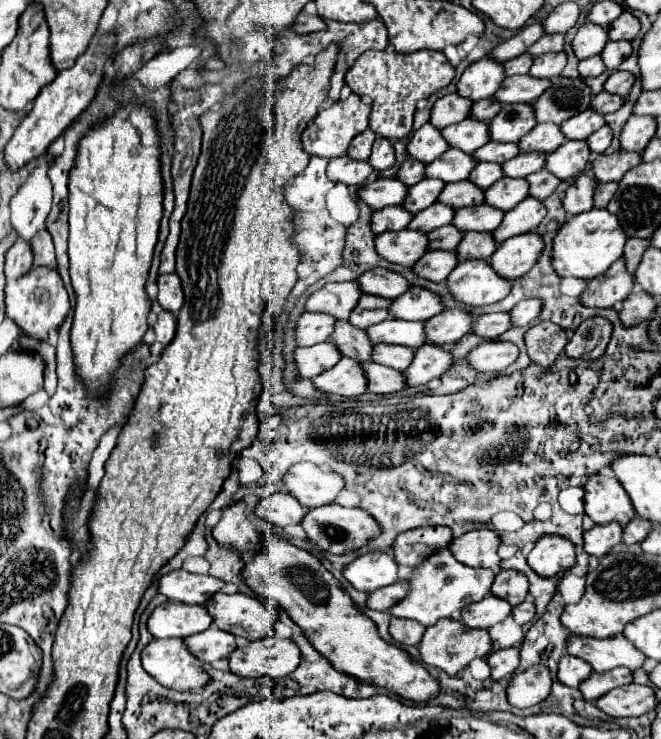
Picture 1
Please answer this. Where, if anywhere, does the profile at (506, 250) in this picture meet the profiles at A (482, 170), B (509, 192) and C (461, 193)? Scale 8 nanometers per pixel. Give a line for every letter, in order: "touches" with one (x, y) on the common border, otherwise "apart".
A: apart
B: apart
C: apart

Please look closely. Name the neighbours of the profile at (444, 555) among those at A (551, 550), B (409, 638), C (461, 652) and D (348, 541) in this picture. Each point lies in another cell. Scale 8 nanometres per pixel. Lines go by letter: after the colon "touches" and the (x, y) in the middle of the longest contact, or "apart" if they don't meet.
A: apart
B: touches (409, 619)
C: touches (440, 619)
D: apart

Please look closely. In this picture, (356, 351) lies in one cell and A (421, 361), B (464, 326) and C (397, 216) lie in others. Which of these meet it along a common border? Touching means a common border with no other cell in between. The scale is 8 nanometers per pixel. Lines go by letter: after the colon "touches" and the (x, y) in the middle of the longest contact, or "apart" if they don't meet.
A: apart
B: apart
C: apart

